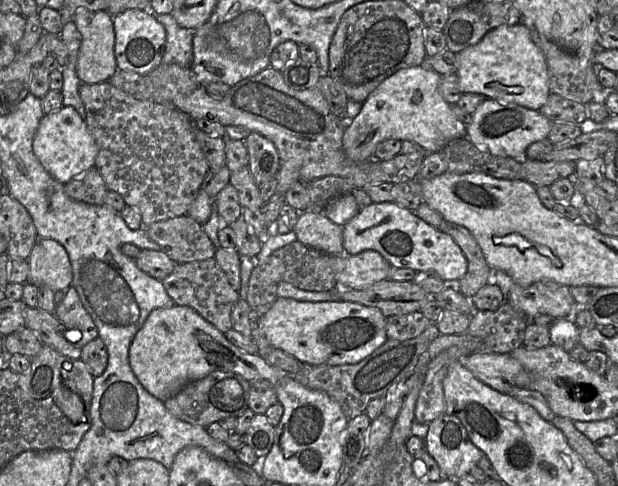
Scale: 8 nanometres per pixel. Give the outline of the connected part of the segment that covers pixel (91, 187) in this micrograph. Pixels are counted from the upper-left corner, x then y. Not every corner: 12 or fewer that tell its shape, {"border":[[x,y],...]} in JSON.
{"border":[[93,166],[64,184],[75,201],[103,205],[108,188]]}

